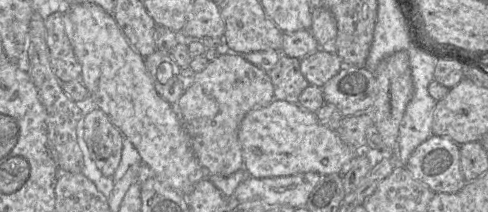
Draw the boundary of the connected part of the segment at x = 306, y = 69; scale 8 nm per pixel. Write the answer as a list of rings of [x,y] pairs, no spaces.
[[[318,49],[301,59],[301,72],[310,85],[322,88],[336,76],[344,64],[337,53]]]

